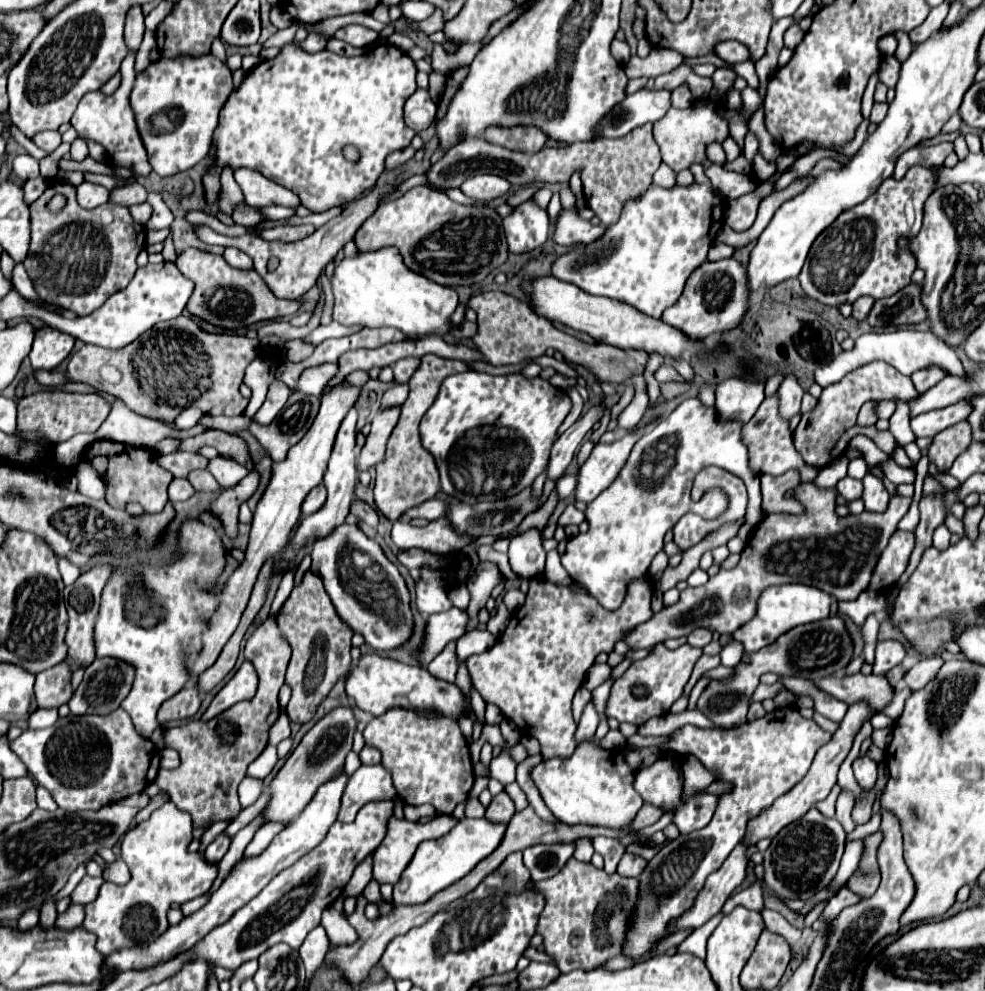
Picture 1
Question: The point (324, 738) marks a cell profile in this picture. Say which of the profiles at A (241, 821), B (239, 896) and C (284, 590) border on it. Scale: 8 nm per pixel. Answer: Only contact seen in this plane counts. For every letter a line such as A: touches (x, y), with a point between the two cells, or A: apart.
A: touches (265, 802)
B: touches (313, 797)
C: apart

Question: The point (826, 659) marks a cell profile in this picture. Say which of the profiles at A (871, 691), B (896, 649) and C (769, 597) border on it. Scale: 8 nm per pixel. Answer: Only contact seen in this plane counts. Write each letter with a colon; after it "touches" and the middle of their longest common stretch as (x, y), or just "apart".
A: touches (831, 675)
B: apart
C: touches (786, 630)

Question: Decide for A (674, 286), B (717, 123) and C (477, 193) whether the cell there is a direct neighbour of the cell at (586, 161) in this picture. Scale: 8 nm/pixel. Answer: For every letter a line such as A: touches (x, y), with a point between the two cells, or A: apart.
A: touches (625, 203)
B: touches (656, 143)
C: touches (489, 173)

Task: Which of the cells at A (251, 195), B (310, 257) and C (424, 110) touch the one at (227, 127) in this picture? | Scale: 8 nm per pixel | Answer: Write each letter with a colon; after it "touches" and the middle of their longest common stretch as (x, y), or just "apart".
A: touches (273, 179)
B: touches (362, 196)
C: touches (403, 112)

